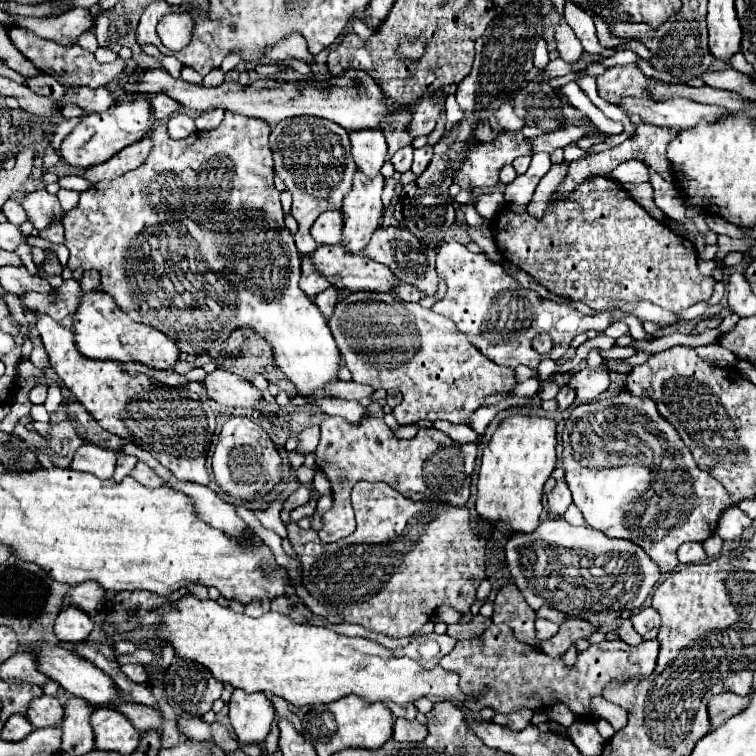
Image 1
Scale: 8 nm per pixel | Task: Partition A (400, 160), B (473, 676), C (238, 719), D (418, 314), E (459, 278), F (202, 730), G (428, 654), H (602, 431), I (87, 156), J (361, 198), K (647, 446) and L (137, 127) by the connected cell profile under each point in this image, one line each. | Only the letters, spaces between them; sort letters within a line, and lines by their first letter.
A
B
C
D
E
F
G
H K
I L
J

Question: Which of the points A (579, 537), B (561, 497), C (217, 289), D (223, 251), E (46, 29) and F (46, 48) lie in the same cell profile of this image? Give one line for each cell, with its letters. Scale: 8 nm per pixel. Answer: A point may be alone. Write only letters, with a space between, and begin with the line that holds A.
A
B
C D
E
F

